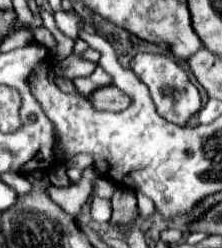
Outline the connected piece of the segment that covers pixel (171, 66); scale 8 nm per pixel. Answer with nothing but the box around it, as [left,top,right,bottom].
[130,52,200,126]

